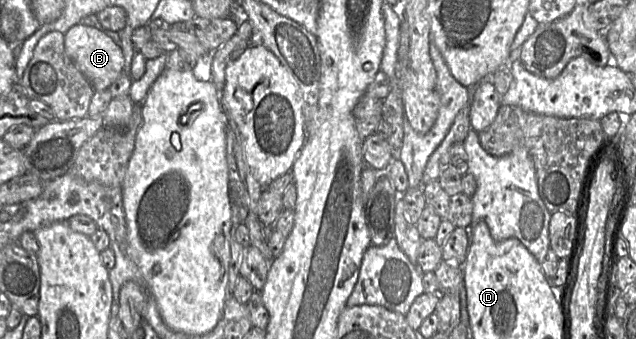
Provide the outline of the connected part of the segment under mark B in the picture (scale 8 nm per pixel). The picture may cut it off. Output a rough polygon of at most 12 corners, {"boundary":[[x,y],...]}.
{"boundary":[[76,24],[65,51],[95,91],[124,68],[120,45]]}

